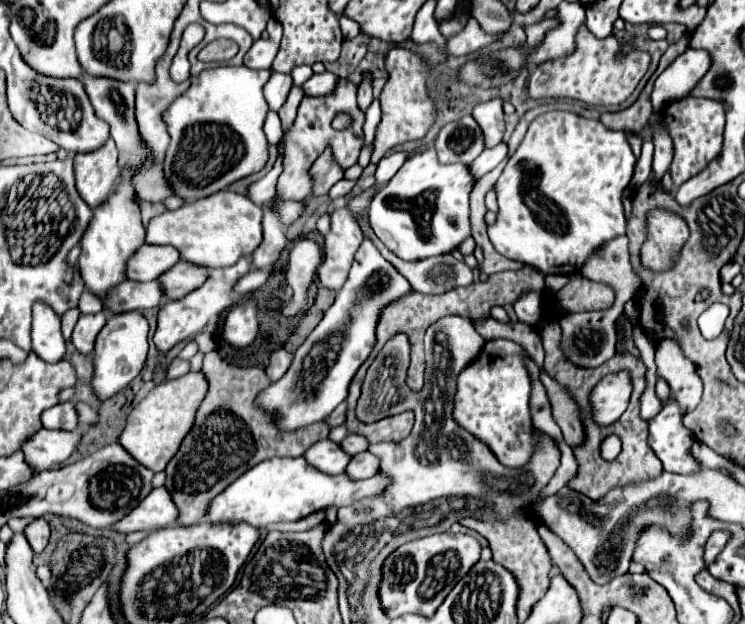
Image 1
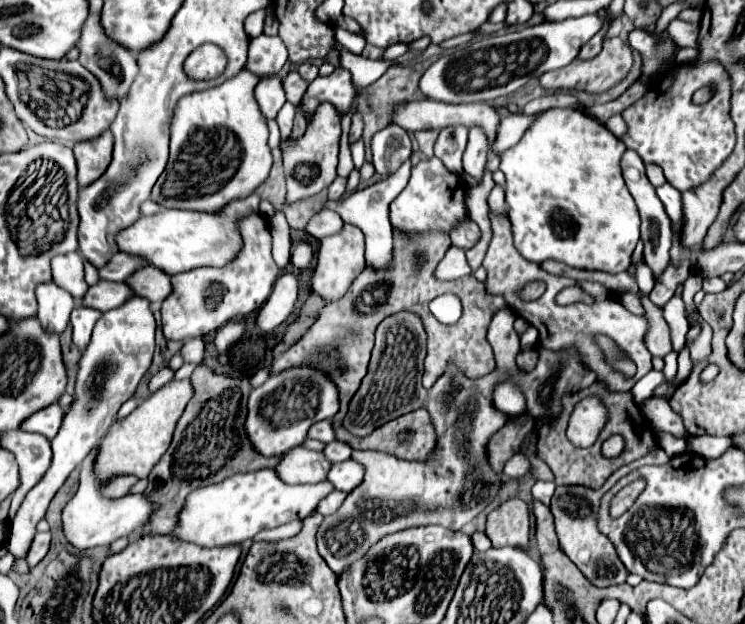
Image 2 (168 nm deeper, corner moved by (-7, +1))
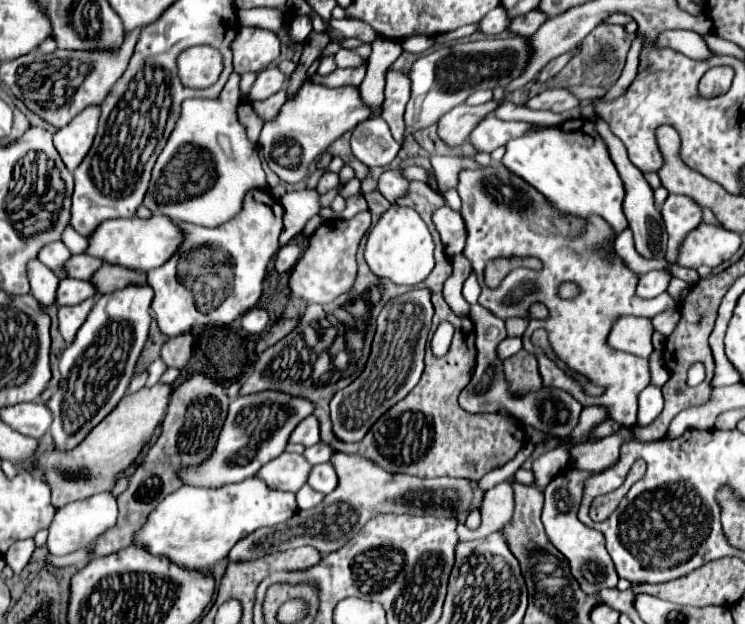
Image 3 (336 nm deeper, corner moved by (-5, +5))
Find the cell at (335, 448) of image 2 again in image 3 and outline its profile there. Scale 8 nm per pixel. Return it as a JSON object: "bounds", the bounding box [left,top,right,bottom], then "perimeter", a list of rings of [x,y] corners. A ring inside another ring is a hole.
{"bounds":[304,443,336,465],"perimeter":[[[316,443],[316,445],[312,445],[312,447],[308,447],[308,449],[304,451],[304,457],[306,457],[312,465],[318,465],[318,463],[330,461],[334,453],[336,453],[336,451],[334,451],[332,447],[328,447],[326,443]]]}

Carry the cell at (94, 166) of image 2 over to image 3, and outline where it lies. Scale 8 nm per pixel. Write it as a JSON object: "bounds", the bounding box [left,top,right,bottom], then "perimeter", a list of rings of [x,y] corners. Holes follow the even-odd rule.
{"bounds":[54,107,100,171],"perimeter":[[[88,107],[78,117],[74,117],[66,127],[58,129],[58,133],[54,135],[54,145],[62,161],[66,163],[68,171],[76,171],[84,155],[88,155],[96,137],[98,119],[100,119],[100,109]]]}

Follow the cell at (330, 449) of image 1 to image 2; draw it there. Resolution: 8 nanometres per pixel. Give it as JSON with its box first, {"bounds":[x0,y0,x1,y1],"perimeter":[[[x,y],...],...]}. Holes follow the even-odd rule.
{"bounds":[274,447,332,485],"perimeter":[[[304,447],[290,449],[280,463],[274,467],[276,475],[288,485],[302,485],[302,483],[320,483],[326,479],[326,471],[332,465],[322,459],[322,451],[308,451]]]}

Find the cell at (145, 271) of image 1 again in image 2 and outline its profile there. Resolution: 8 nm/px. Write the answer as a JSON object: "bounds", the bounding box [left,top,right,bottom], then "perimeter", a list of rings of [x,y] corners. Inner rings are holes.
{"bounds":[98,253,148,281],"perimeter":[[[118,253],[112,255],[110,261],[98,269],[98,277],[106,281],[126,281],[126,277],[130,277],[138,267],[146,267],[146,265],[148,263],[142,259],[136,259],[126,253]]]}

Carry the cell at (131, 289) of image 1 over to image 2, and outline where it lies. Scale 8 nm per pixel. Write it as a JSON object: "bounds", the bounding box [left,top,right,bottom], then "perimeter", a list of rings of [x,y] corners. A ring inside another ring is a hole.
{"bounds":[82,281,134,311],"perimeter":[[[98,281],[96,285],[88,287],[82,305],[92,307],[98,311],[110,311],[114,307],[120,307],[128,297],[134,293],[126,287],[126,283],[110,283],[110,281]]]}

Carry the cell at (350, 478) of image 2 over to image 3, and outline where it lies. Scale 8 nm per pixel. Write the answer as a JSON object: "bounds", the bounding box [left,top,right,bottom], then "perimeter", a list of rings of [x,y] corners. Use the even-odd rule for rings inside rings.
{"bounds":[308,463,336,493],"perimeter":[[[324,463],[324,465],[316,465],[310,473],[310,479],[308,479],[308,485],[314,489],[314,491],[320,491],[320,493],[332,493],[336,489],[336,469],[332,467],[332,463]]]}

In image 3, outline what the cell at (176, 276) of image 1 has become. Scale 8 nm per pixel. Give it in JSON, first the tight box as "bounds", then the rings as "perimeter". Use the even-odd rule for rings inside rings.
{"bounds":[92,265,146,295],"perimeter":[[[104,265],[96,271],[92,277],[92,283],[96,283],[96,289],[100,295],[112,293],[116,289],[124,289],[128,285],[146,285],[146,273],[138,273],[134,269],[126,269],[120,265]]]}

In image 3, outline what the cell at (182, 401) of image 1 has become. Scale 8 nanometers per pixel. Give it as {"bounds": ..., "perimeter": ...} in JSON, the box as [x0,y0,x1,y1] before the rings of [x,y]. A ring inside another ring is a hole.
{"bounds":[38,383,174,509],"perimeter":[[[156,383],[150,389],[142,387],[138,393],[124,395],[118,407],[114,407],[112,415],[108,415],[108,419],[102,419],[76,449],[72,449],[70,453],[58,453],[58,451],[44,453],[38,459],[38,467],[44,471],[46,481],[52,489],[52,505],[60,509],[66,503],[84,499],[88,495],[100,491],[112,491],[116,485],[116,475],[124,473],[136,461],[144,445],[150,443],[156,427],[164,421],[172,391],[174,391],[172,385]],[[82,469],[88,471],[86,475],[82,475],[82,481],[74,479],[72,475],[80,473]]]}

